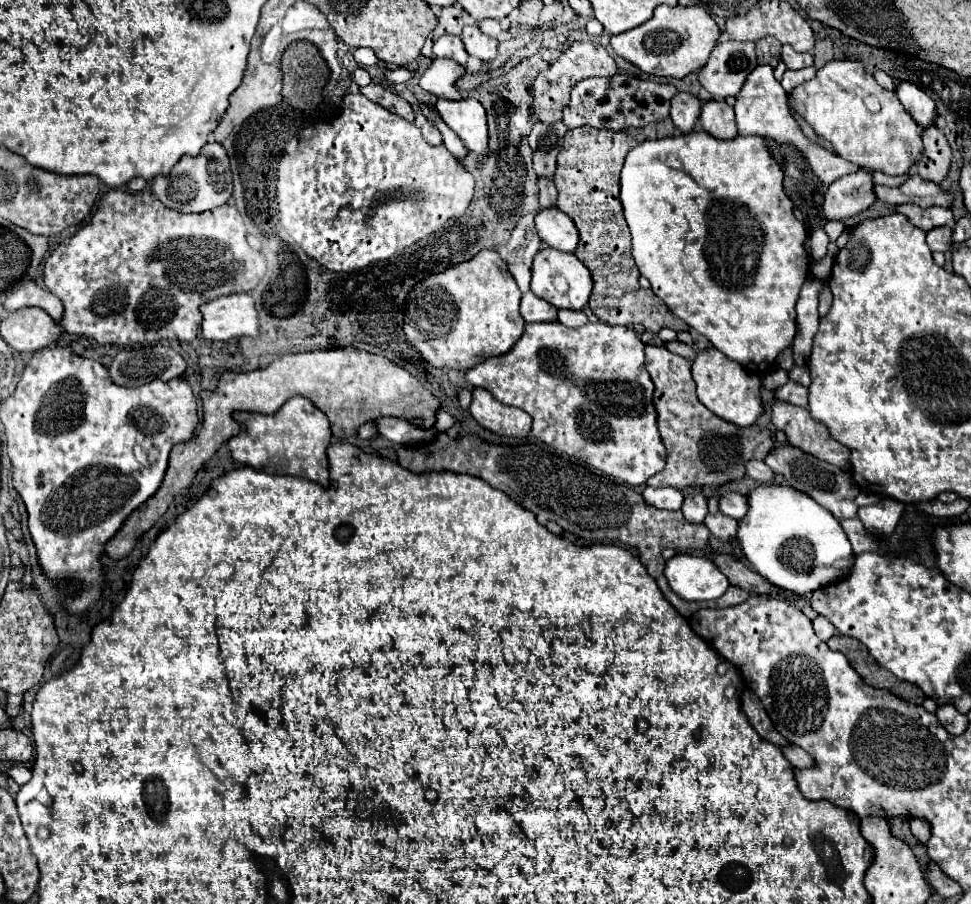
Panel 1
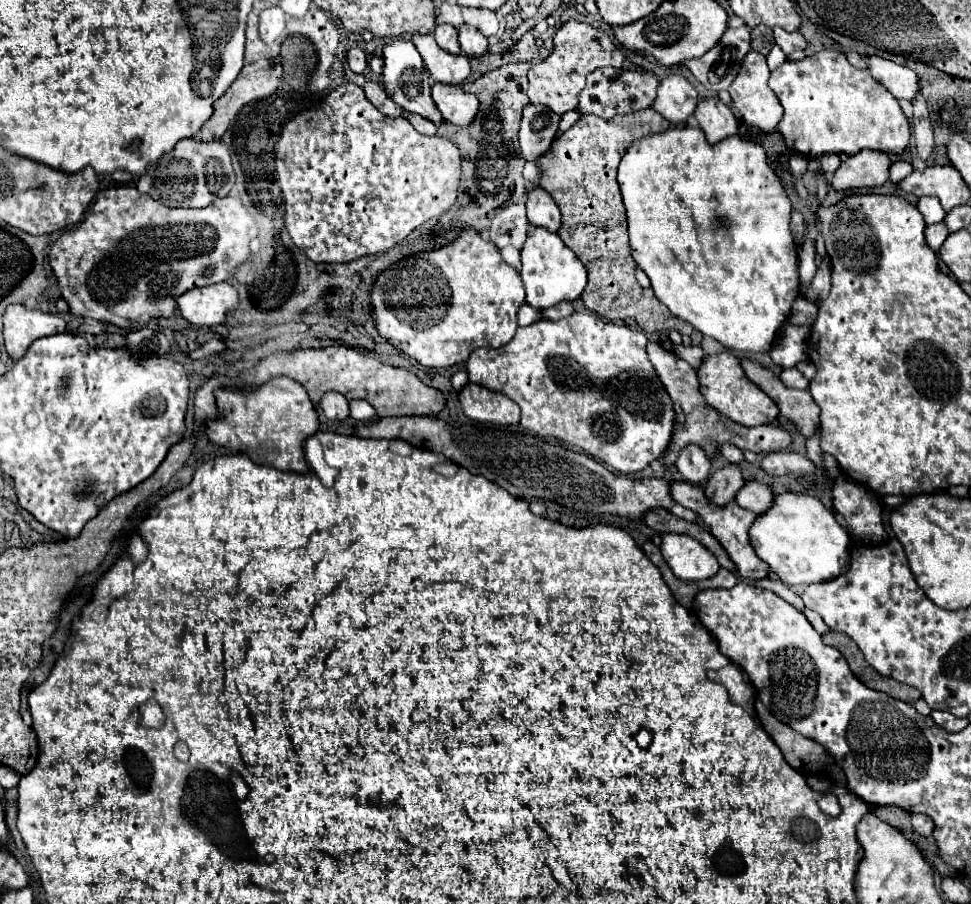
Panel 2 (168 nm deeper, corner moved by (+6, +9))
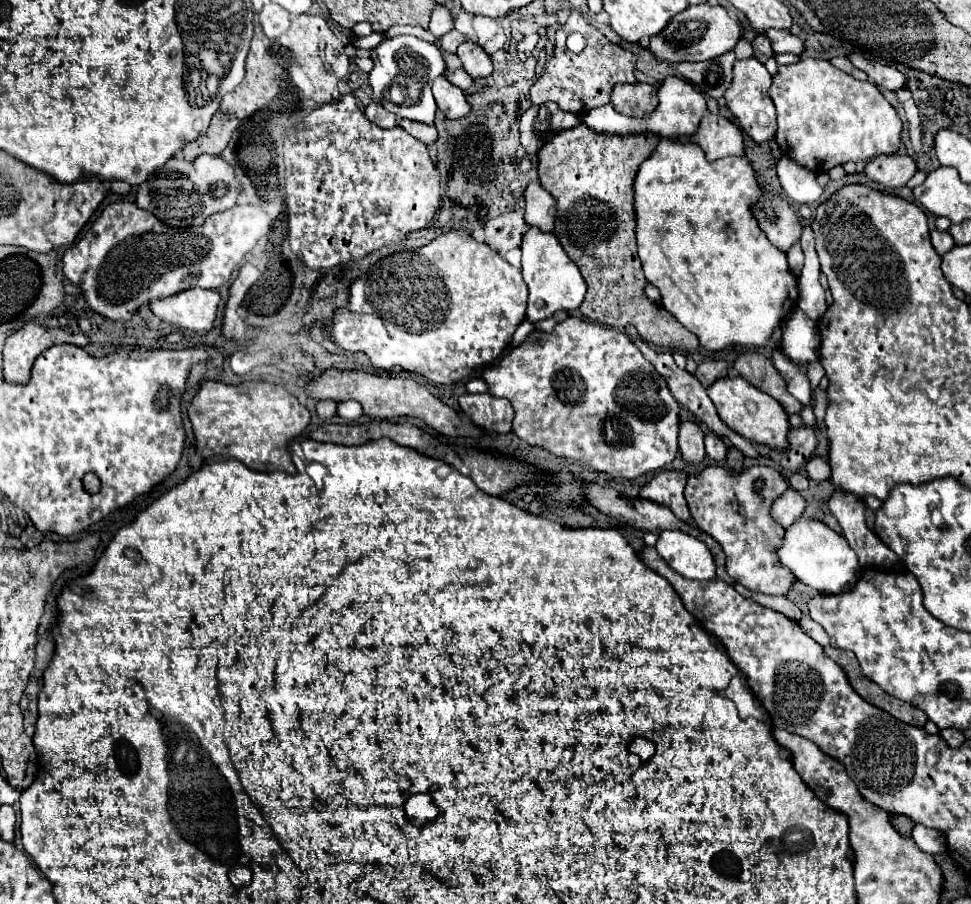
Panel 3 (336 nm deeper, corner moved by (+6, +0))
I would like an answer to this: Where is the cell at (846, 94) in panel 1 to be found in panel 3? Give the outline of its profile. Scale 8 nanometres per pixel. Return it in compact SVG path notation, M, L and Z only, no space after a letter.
M801 59L795 65L779 67L779 73L773 77L773 85L769 87L769 97L777 107L779 129L775 141L783 157L789 157L791 161L809 171L823 173L847 161L865 163L877 155L893 155L901 147L903 123L893 105L877 89L877 85L871 81L859 81L839 71L825 59Z

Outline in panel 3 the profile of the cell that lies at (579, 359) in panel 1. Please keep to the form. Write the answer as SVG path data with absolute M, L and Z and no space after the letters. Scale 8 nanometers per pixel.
M567 317L553 333L533 331L527 335L519 347L501 357L501 363L485 367L481 377L491 395L511 401L515 409L513 433L525 443L551 451L557 457L581 461L613 477L637 479L669 465L679 451L679 403L665 379L619 329L583 321L581 317Z

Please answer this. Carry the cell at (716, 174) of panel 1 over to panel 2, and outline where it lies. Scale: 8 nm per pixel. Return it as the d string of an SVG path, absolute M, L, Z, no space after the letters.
M675 126L665 130L663 134L653 134L651 138L641 138L639 142L633 142L631 148L625 152L619 164L619 186L623 194L623 202L627 208L627 222L629 222L629 242L633 250L633 258L637 266L649 276L653 284L655 296L679 318L693 324L703 336L711 336L717 342L721 342L725 348L741 350L741 352L765 352L771 348L779 328L787 320L791 312L793 300L799 296L799 274L797 274L797 246L793 242L791 230L789 230L789 214L791 214L791 202L781 186L781 180L775 176L775 172L767 164L765 150L751 142L743 140L739 136L729 136L721 140L719 144L709 144L705 140L705 134L701 128L691 126Z

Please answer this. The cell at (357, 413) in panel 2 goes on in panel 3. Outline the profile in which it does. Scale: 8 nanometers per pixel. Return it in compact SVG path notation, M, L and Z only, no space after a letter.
M343 401L337 405L337 415L349 423L357 421L361 417L361 407L355 401Z

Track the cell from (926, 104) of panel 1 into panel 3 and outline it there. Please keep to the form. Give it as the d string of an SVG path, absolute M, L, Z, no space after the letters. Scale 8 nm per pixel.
M851 53L849 59L857 69L865 71L869 75L869 79L875 81L879 87L885 87L889 91L899 91L899 89L903 89L907 85L905 75L893 65L883 65L883 63L865 59L863 55L857 55L857 53Z

